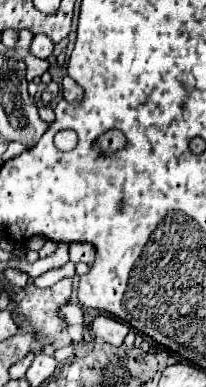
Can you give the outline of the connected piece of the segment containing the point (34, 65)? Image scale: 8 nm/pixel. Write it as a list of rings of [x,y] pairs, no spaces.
[[[30,54],[24,58],[24,62],[26,62],[26,76],[28,76],[28,80],[32,80],[34,76],[42,76],[48,70],[48,62],[46,60],[34,58]]]

